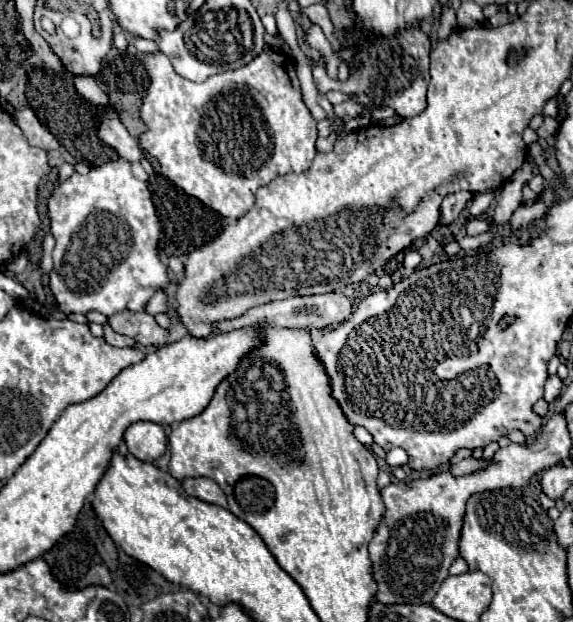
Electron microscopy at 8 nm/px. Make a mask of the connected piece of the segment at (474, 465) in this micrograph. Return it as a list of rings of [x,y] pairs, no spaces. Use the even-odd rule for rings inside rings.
[[[468,457],[468,459],[462,459],[462,461],[460,461],[460,463],[456,463],[456,465],[450,465],[450,467],[448,467],[448,471],[450,471],[454,477],[460,477],[460,475],[476,473],[476,471],[484,469],[488,463],[490,463],[490,459],[484,459],[484,457],[480,457],[480,459]]]

